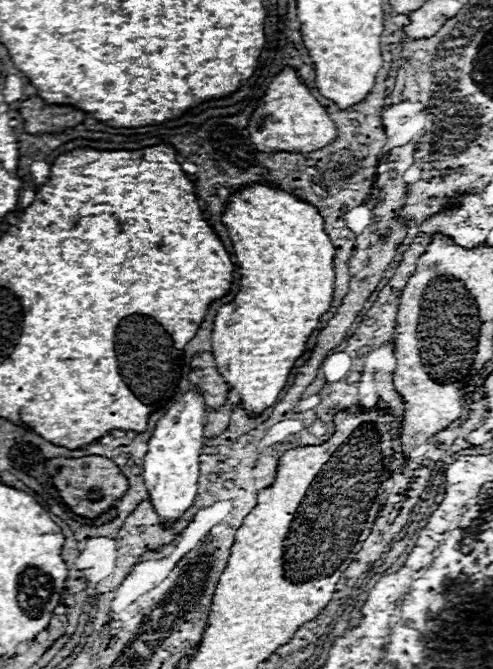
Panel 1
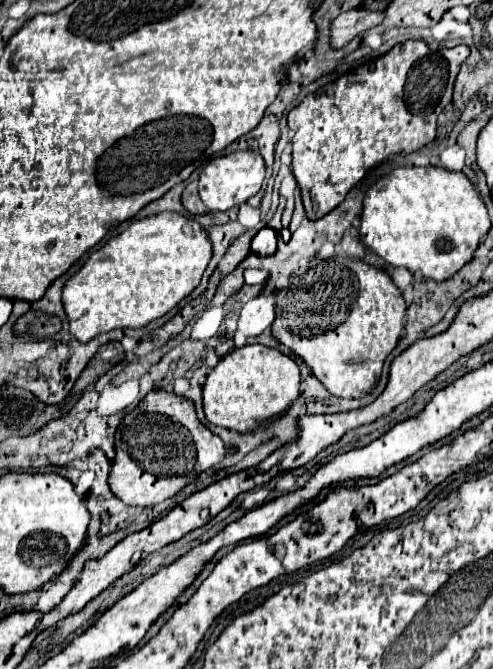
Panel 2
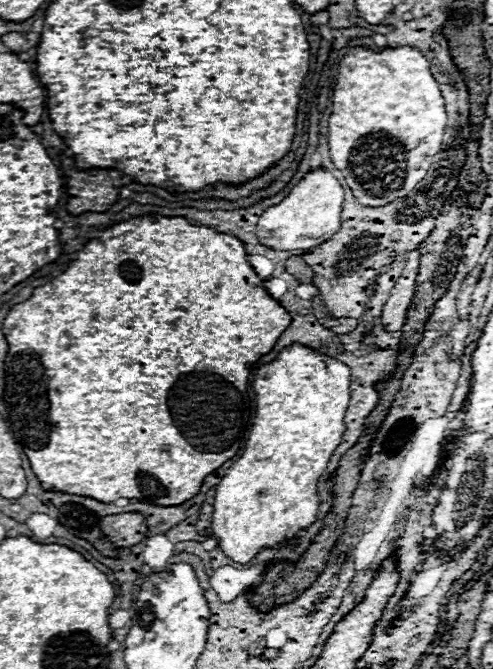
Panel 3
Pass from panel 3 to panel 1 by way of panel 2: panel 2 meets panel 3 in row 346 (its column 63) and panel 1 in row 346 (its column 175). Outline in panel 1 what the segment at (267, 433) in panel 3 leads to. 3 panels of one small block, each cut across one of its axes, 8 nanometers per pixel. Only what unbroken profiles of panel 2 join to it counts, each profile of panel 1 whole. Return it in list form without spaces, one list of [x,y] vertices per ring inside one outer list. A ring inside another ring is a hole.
[[[256,184],[252,188],[246,188],[246,190],[240,190],[238,194],[232,194],[230,196],[230,204],[226,208],[226,212],[222,214],[222,222],[226,224],[228,228],[228,234],[230,234],[230,240],[232,240],[232,246],[234,246],[234,254],[238,258],[238,272],[240,272],[240,290],[234,298],[234,302],[230,304],[224,304],[220,310],[218,310],[218,316],[214,320],[214,330],[212,330],[212,356],[216,360],[216,366],[218,366],[218,372],[220,376],[224,378],[226,384],[230,384],[228,388],[236,390],[240,394],[240,404],[244,408],[244,412],[248,416],[258,416],[262,414],[264,410],[272,408],[276,402],[278,402],[278,394],[282,392],[282,388],[286,386],[288,382],[288,376],[290,376],[290,370],[294,368],[294,362],[306,352],[306,342],[310,338],[310,334],[318,328],[320,324],[320,318],[330,310],[332,306],[332,298],[334,298],[334,246],[328,238],[328,234],[324,232],[324,222],[322,222],[322,216],[318,214],[318,210],[278,188],[268,188],[264,184]]]

